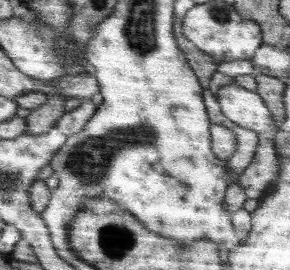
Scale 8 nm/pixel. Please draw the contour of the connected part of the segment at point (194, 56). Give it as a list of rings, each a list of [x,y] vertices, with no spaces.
[[[176,18],[176,23],[174,24],[175,38],[178,40],[179,48],[186,54],[187,61],[191,64],[196,77],[199,78],[200,85],[204,86],[204,89],[209,88],[210,81],[214,73],[217,72],[218,65],[183,36],[182,23],[182,20]]]

